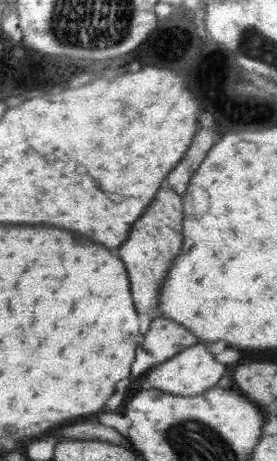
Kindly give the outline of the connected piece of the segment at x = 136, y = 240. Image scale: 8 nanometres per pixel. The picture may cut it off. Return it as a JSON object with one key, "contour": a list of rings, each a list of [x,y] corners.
{"contour":[[[160,190],[154,202],[146,208],[146,214],[134,222],[128,240],[120,246],[118,256],[124,262],[130,276],[132,300],[138,314],[160,314],[158,310],[158,294],[160,284],[164,282],[174,258],[182,248],[182,200],[172,190]]]}

